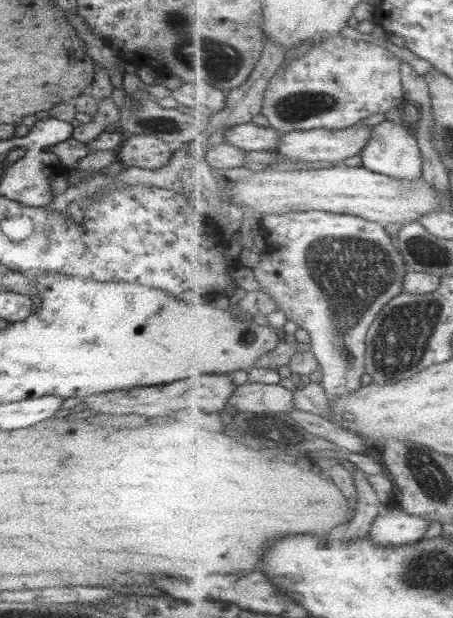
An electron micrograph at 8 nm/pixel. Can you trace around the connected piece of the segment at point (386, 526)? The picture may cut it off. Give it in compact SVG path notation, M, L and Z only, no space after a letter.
M399 506L394 510L384 510L379 515L369 538L383 546L401 546L419 542L425 538L429 528L431 524L425 518Z

